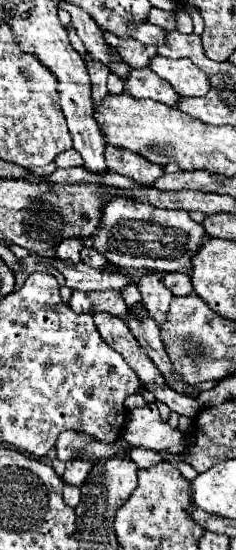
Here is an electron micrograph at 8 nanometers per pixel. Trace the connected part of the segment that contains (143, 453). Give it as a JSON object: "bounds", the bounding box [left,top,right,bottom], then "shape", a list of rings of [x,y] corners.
{"bounds":[130,448,160,468],"shape":[[[136,448],[130,452],[130,458],[132,458],[132,462],[138,468],[148,468],[148,466],[152,466],[152,464],[156,464],[160,460],[154,452],[150,452],[150,450],[136,450]]]}

